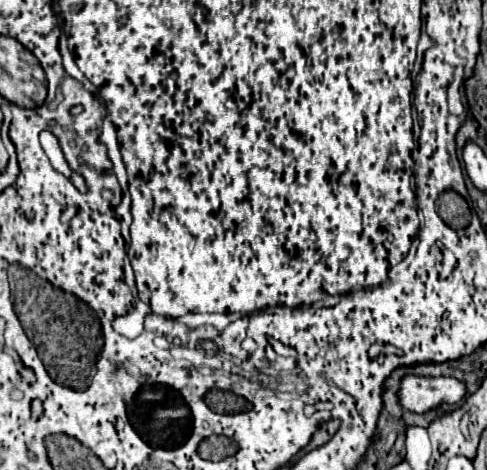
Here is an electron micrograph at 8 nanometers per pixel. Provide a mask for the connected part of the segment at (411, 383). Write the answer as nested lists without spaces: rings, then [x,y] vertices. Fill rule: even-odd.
[[[404,375],[398,387],[400,405],[414,413],[426,413],[440,403],[458,403],[464,395],[464,383],[454,377]]]

